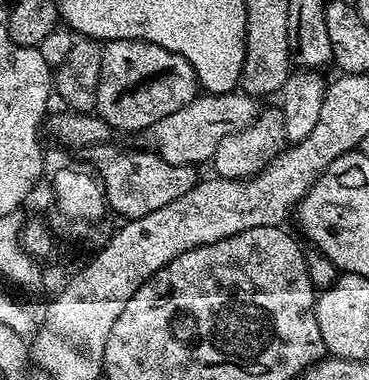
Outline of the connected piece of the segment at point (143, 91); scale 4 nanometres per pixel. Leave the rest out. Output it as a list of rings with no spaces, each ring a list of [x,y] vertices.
[[[119,40],[104,43],[101,75],[97,89],[96,113],[114,131],[146,130],[155,120],[179,112],[192,98],[198,97],[197,73],[181,55],[143,40]]]

